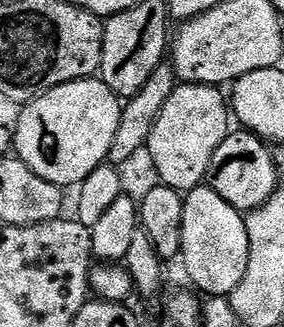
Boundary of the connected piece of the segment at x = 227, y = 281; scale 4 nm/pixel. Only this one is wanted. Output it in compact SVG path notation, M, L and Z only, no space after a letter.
M208 186L193 188L184 193L183 199L183 242L180 263L185 263L185 272L192 287L206 297L233 295L235 286L243 282L249 261L249 239L245 216L231 202L223 202L219 194Z

